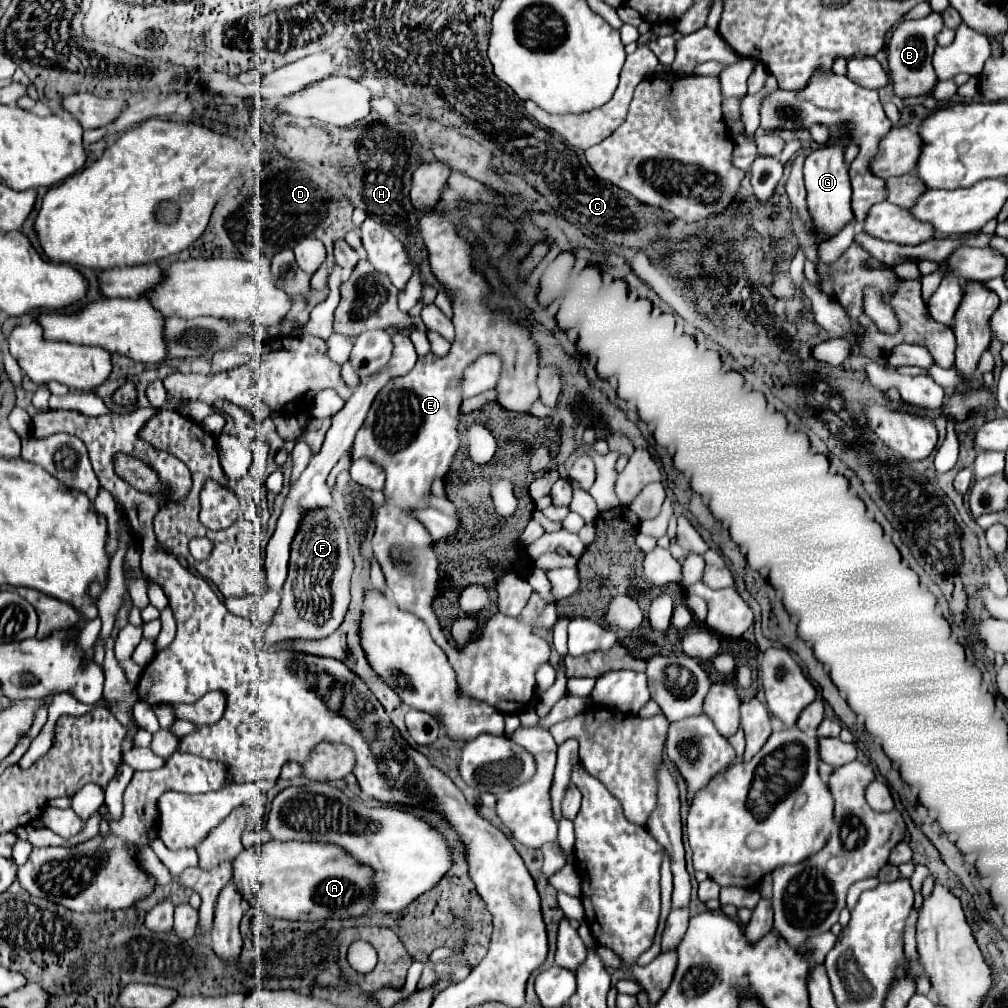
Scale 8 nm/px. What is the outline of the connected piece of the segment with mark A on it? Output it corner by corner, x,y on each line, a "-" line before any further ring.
263,842
233,860
237,892
267,916
283,920
351,918
369,912
371,872
369,866
355,864
343,848
321,842

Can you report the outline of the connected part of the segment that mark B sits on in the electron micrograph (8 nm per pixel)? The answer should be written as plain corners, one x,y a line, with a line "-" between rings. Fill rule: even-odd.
931,12
929,16
919,18
919,20
899,22
899,26
893,30
887,52
889,52
889,70
893,76
893,88
899,98
923,96
935,86
937,74
931,66
931,56
937,46
935,34
939,34
941,30
943,30
943,18
937,12

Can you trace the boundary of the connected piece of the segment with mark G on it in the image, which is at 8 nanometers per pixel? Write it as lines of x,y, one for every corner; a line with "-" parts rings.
835,142
831,146
823,144
809,152
805,158
805,186
807,186
807,204
813,216
815,228
833,236
841,230
851,218
851,184
849,184
849,164
845,162
845,144

